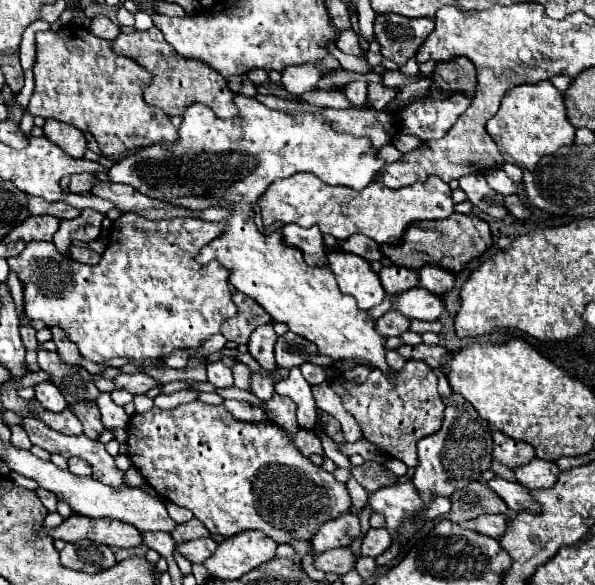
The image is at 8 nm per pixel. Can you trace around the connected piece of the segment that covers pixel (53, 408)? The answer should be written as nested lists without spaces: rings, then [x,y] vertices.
[[[52,382],[36,384],[34,386],[34,398],[50,412],[62,412],[68,406],[64,396],[60,394],[60,390],[56,386],[52,386]]]

